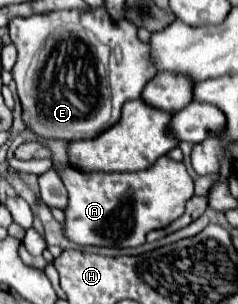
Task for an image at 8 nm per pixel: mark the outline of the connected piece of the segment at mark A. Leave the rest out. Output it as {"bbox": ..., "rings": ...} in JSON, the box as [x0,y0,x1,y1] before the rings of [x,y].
{"bbox":[57,155,193,247],"rings":[[[163,155],[153,167],[135,173],[81,173],[73,167],[57,171],[69,191],[69,207],[65,221],[65,237],[79,245],[103,245],[103,247],[139,247],[145,243],[145,235],[153,229],[167,227],[185,211],[187,199],[193,197],[193,179],[189,177],[183,163],[177,163]]]}

